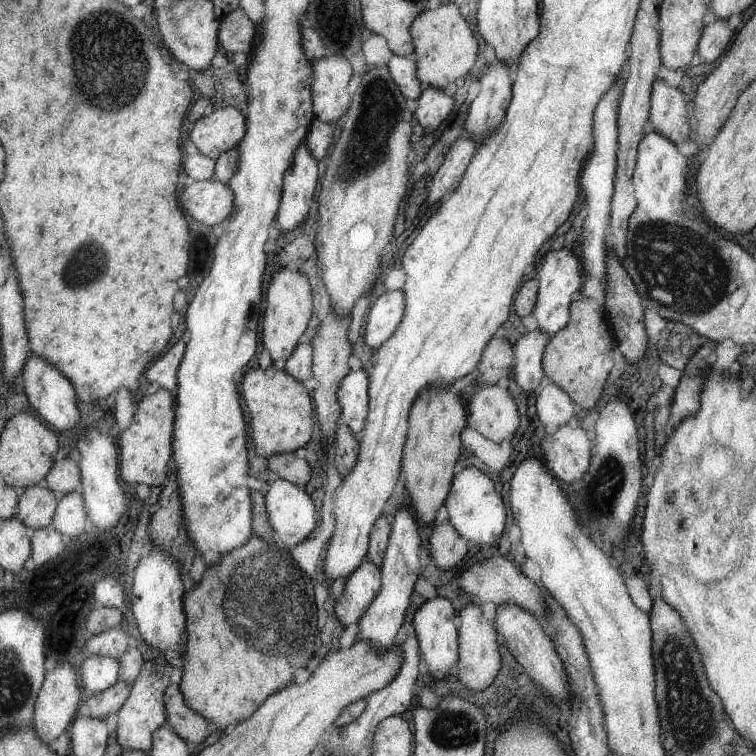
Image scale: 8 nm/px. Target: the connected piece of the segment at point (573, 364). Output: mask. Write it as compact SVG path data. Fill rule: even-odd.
M580 296L572 302L571 322L553 335L545 349L543 370L545 376L566 392L582 408L594 408L606 385L608 372L614 366L614 336L604 320L604 314L595 299Z

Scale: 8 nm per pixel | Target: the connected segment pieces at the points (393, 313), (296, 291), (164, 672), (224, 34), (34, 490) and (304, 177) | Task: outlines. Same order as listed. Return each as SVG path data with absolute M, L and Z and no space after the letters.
M403 290L386 291L370 306L368 320L364 326L364 343L377 350L398 328L404 314Z
M282 268L272 274L264 298L266 309L264 309L263 334L261 335L264 349L271 355L272 361L288 360L299 346L298 340L304 334L306 324L310 322L310 316L312 316L310 282L304 274Z
M162 655L145 662L139 678L131 686L127 702L124 702L124 706L118 712L116 739L124 752L143 751L148 753L153 748L153 735L167 724L165 694L171 685L172 671L173 666Z
M238 7L234 12L230 12L224 20L220 21L219 41L224 48L224 55L236 54L236 52L250 52L254 36L256 36L256 26L250 22L245 10Z
M46 484L30 486L20 490L16 519L32 529L50 527L55 517L58 498L50 491Z
M304 144L296 150L292 165L283 180L283 196L280 198L277 228L280 232L290 232L298 228L306 216L308 216L308 206L314 198L316 184L318 184L318 162L310 148Z

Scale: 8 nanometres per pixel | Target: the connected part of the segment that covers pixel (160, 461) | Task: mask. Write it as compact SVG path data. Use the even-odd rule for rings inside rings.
M161 387L154 394L143 394L139 398L131 424L120 428L120 475L126 484L164 486L168 462L174 456L174 416L177 416L174 414L174 398L168 390Z

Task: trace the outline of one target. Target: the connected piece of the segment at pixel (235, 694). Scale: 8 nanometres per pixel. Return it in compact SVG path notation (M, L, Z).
M255 489L250 492L252 502L252 514L254 514L254 535L243 545L233 549L231 552L220 557L217 563L208 567L203 575L200 583L195 584L194 588L183 596L183 610L187 612L187 642L184 648L184 654L181 654L184 661L182 666L182 682L179 684L180 691L183 692L184 699L194 711L198 711L200 715L208 718L217 728L222 728L222 732L227 732L241 721L246 721L252 714L259 710L265 701L273 693L276 693L284 684L292 681L294 673L298 668L306 668L308 662L319 653L319 649L314 649L314 640L316 640L316 614L310 614L314 608L314 600L312 600L312 584L310 580L304 576L304 572L296 566L296 562L292 560L289 550L277 544L274 540L274 530L269 522L265 510L265 494L261 494Z

